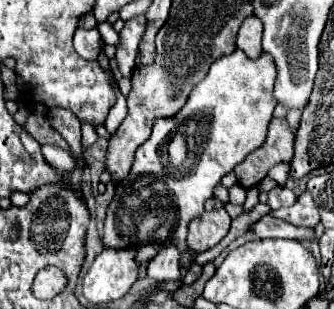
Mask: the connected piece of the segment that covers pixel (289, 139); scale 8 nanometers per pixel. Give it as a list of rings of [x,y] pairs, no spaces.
[[[273,118],[269,124],[267,140],[261,148],[251,152],[245,162],[237,164],[233,170],[237,174],[237,180],[243,188],[257,186],[279,162],[291,162],[293,158],[293,132],[285,118]]]

